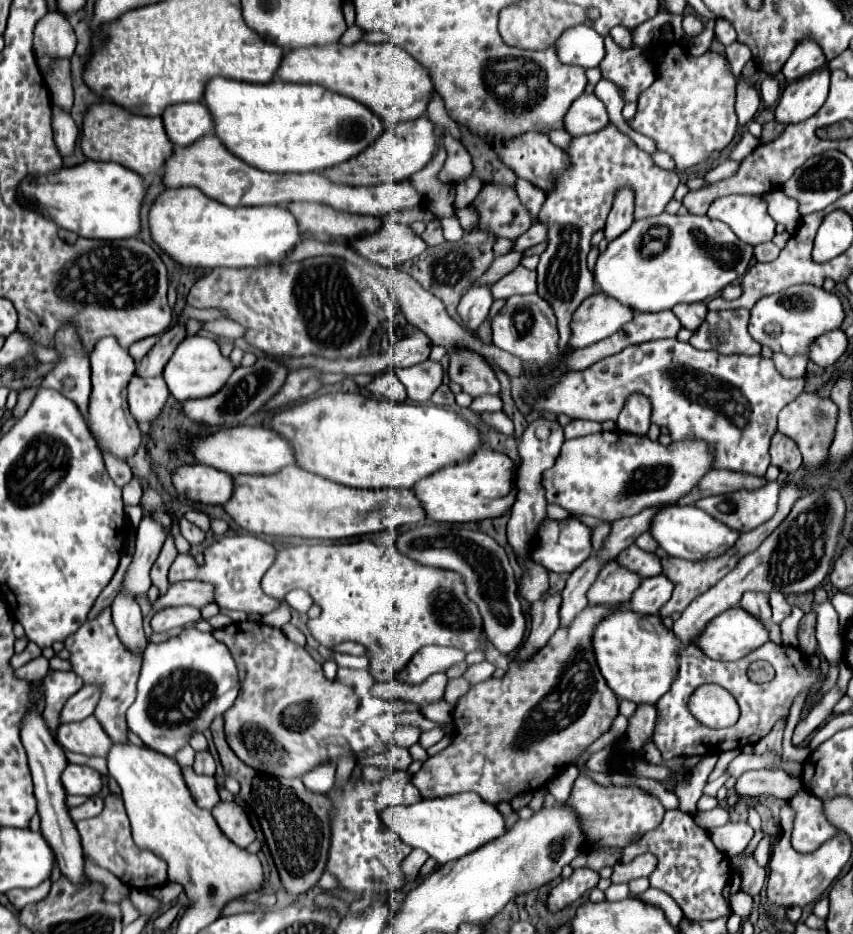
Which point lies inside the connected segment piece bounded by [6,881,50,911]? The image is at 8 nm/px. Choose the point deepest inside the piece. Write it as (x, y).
(19, 898)

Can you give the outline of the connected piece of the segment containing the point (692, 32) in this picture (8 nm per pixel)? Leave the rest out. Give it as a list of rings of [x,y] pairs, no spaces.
[[[696,14],[684,16],[682,27],[688,37],[699,35],[705,28],[703,19]]]

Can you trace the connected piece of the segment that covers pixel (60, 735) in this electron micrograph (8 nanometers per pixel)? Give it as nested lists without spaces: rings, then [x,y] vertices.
[[[90,715],[84,721],[60,725],[56,731],[56,741],[72,753],[80,755],[100,755],[112,745],[112,739],[100,729],[100,723]]]

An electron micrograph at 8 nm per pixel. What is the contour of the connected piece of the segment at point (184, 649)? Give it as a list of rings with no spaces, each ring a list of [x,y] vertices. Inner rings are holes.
[[[188,627],[180,635],[170,637],[158,645],[148,643],[148,647],[144,651],[144,663],[142,663],[140,679],[138,679],[138,697],[126,713],[128,727],[144,741],[146,747],[150,747],[158,753],[164,753],[168,757],[174,757],[180,749],[184,749],[190,743],[194,733],[204,733],[206,729],[210,729],[212,721],[218,715],[224,715],[234,705],[238,693],[240,693],[238,669],[236,669],[232,655],[224,647],[224,643],[216,641],[210,633],[200,633],[192,627]],[[178,671],[198,671],[198,673],[208,675],[214,683],[212,715],[204,715],[204,725],[166,725],[166,717],[172,717],[176,713],[176,709],[172,709],[172,705],[162,703],[164,693],[168,691],[166,681]],[[162,677],[164,677],[164,687],[162,687]]]

